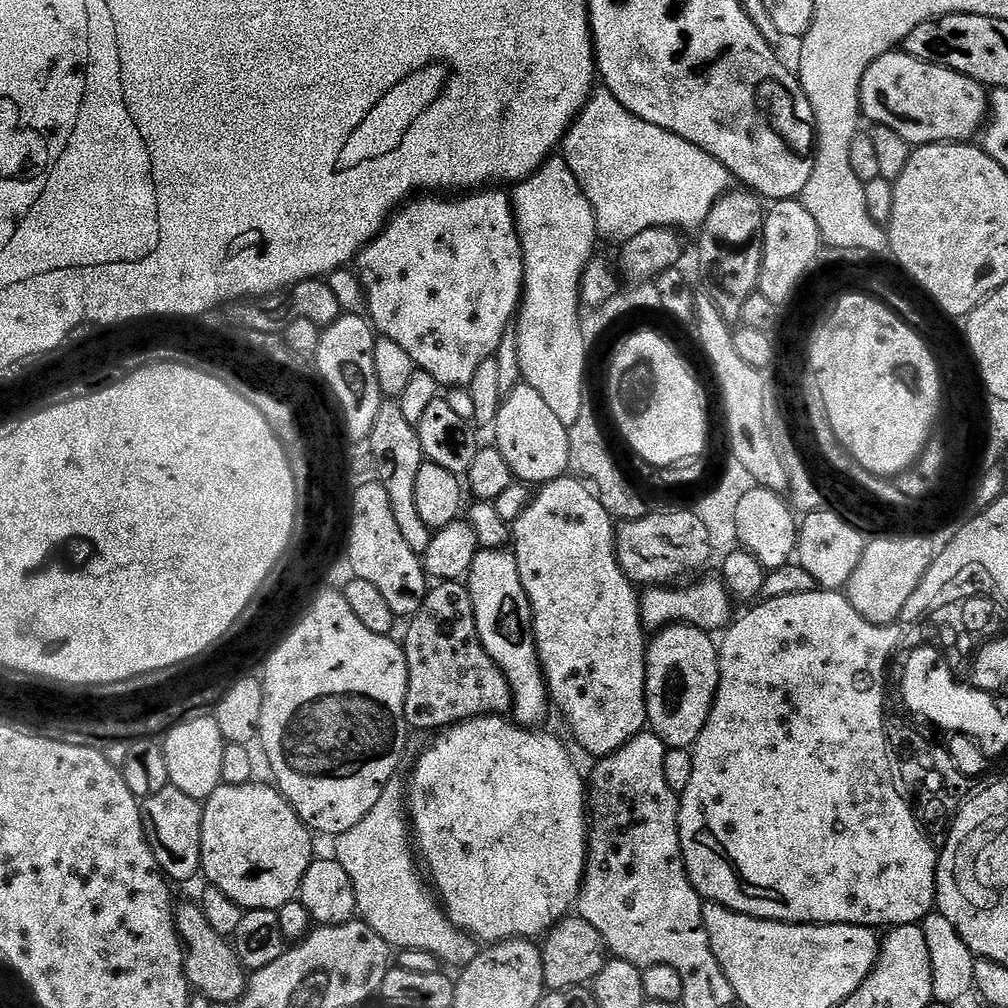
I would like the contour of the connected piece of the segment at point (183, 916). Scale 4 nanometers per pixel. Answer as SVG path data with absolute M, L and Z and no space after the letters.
M199 903L175 905L176 932L180 936L180 942L184 946L184 972L188 975L189 985L197 993L204 995L213 1005L231 1006L233 1002L239 1000L246 987L246 969L236 957L235 947L225 937L218 934L218 930L210 927L210 922L206 922L206 914Z

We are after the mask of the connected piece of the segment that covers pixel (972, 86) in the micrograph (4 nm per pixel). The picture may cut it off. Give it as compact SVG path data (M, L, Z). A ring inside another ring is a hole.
M893 50L866 70L860 87L860 111L865 121L890 126L913 146L963 144L981 135L990 111L990 96L983 84L966 74Z

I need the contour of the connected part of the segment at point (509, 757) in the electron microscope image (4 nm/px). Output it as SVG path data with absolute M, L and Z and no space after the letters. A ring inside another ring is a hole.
M479 716L473 720L464 720L443 729L433 739L437 740L417 758L416 765L412 768L412 777L406 783L406 815L414 837L414 848L423 867L424 864L428 867L426 876L438 897L438 903L455 928L484 946L500 944L503 940L532 940L543 937L559 920L573 911L574 905L580 899L580 881L586 859L586 837L590 819L586 807L586 780L585 777L580 777L567 746L558 737L540 731L544 730L529 730L502 716Z

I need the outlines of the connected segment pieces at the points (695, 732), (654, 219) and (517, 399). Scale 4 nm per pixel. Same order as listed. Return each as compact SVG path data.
M669 624L647 641L646 706L647 727L664 747L691 749L710 718L720 681L720 654L717 641L703 628Z
M606 90L593 91L588 104L572 121L571 128L564 136L562 158L570 166L578 186L586 194L594 210L596 230L608 240L627 242L633 240L644 230L651 228L699 229L710 214L714 202L719 196L729 191L730 173L724 164L718 162L706 150L686 142L681 136L670 134L626 110L614 94Z
M521 382L509 396L503 397L494 425L495 432L494 446L501 452L519 483L527 486L549 484L568 472L568 428L558 422L554 410L550 410L549 404L542 398L542 394L538 394L538 390L534 390L534 386Z

